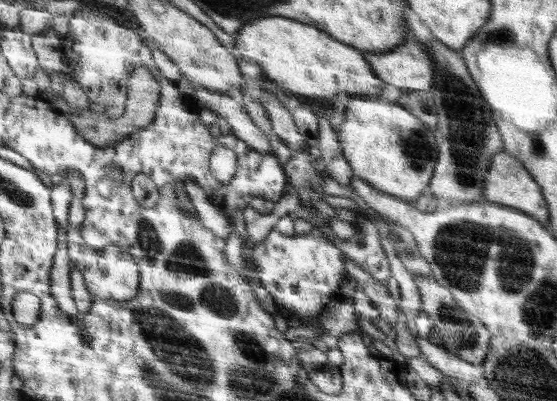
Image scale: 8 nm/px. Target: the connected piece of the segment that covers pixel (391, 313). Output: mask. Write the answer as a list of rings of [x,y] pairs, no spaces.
[[[349,257],[344,258],[346,272],[349,273],[356,281],[359,289],[369,296],[373,306],[378,310],[379,316],[395,326],[398,320],[397,301],[391,297],[386,284],[376,281],[368,272],[361,270],[359,264]]]

